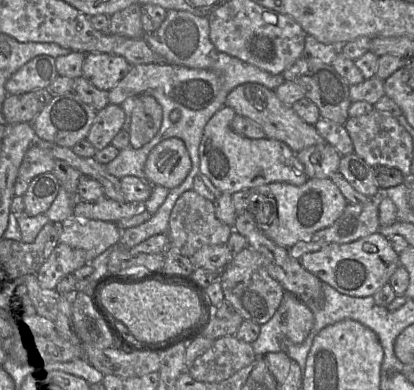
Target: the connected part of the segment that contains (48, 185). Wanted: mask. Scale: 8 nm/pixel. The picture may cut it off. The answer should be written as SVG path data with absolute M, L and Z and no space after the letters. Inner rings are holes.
M53 172L36 176L29 184L23 195L25 210L28 216L46 214L57 197L61 182Z

